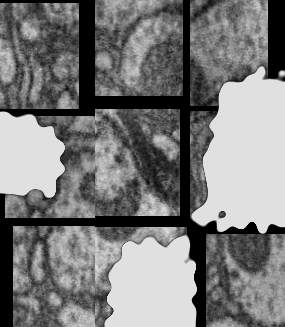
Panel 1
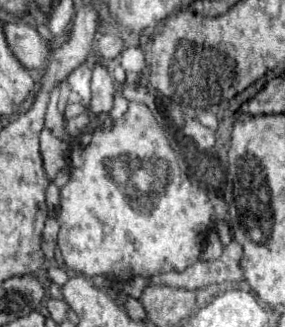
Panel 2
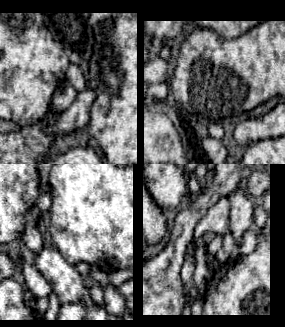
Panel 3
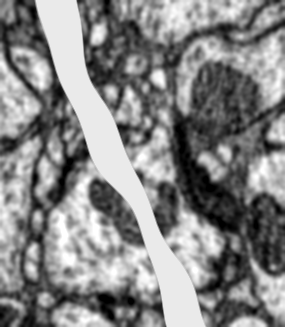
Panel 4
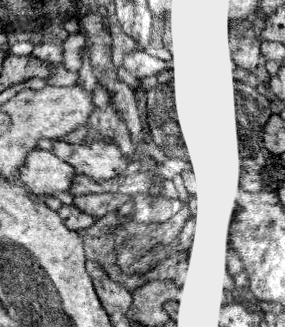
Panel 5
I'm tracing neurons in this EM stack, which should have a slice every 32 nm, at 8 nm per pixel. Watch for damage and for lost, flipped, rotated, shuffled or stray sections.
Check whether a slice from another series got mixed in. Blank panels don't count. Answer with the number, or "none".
5

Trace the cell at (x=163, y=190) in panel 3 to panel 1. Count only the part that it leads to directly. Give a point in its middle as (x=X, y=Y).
(x=0, y=53)

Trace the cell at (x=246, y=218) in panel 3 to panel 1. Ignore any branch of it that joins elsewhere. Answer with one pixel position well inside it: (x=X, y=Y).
(x=89, y=120)

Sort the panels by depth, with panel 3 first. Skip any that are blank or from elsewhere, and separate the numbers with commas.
3, 2, 4, 1

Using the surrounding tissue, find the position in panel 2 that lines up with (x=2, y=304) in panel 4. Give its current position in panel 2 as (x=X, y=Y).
(x=22, y=285)

